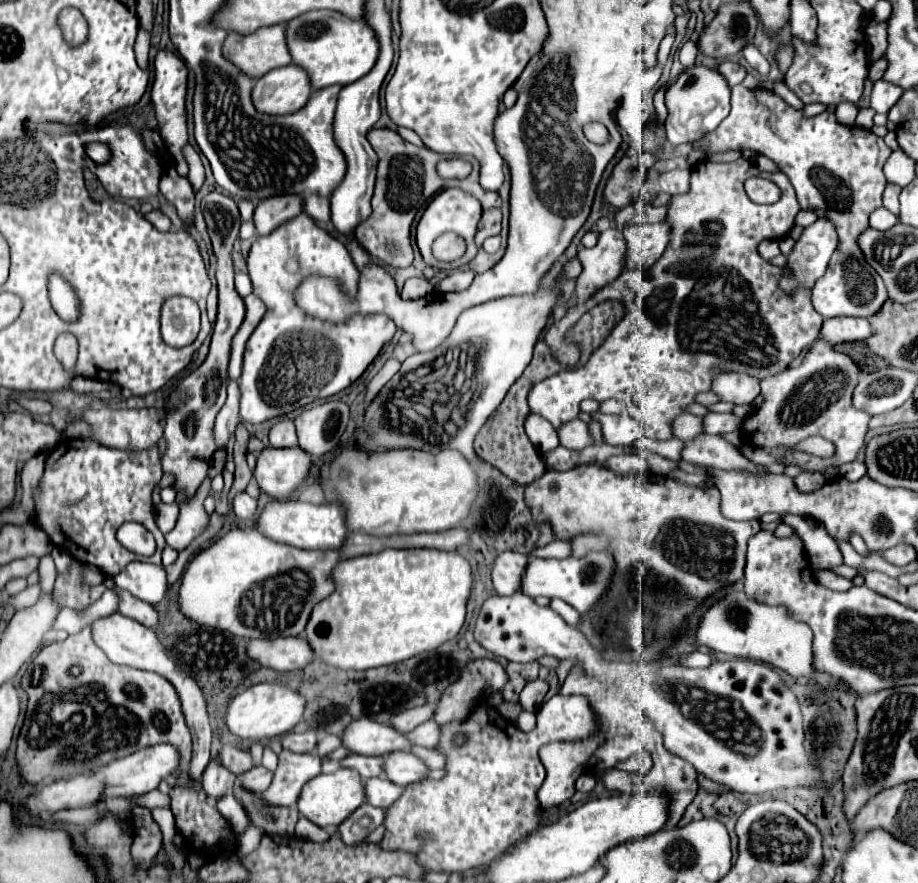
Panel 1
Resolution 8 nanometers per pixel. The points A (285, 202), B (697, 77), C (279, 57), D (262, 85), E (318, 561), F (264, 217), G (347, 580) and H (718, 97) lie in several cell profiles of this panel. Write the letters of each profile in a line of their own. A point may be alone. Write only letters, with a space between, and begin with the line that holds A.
A F
B H
C
D
E
G

